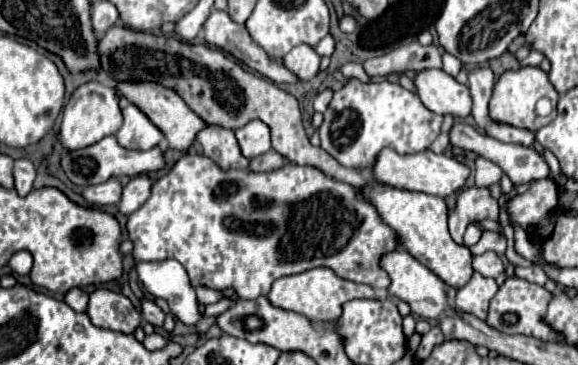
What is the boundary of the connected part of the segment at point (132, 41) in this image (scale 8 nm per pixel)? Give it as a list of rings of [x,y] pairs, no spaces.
[[[114,25],[100,39],[98,55],[100,73],[96,75],[96,79],[108,87],[116,87],[122,81],[160,83],[166,89],[176,91],[186,101],[186,105],[206,123],[230,131],[244,127],[252,119],[260,119],[272,131],[272,149],[288,161],[296,165],[316,167],[332,179],[350,183],[354,187],[364,187],[366,183],[364,173],[342,167],[326,151],[310,145],[302,125],[298,101],[290,93],[278,89],[272,81],[264,77],[248,73],[218,49],[210,49],[206,45],[188,45],[178,39],[168,39],[164,35],[148,35]]]

